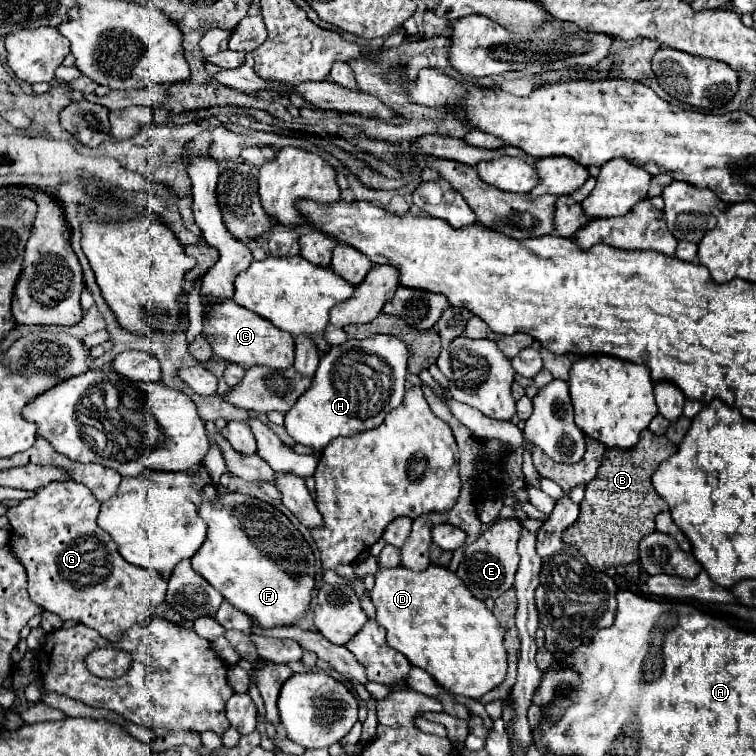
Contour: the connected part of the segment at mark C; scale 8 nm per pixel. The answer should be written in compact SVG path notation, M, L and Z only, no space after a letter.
M202 298L202 318L204 318L204 338L212 346L214 356L228 362L250 368L252 364L262 364L274 370L284 370L294 364L294 336L274 328L274 324L262 320L258 314L240 308L232 298L226 300L204 300Z

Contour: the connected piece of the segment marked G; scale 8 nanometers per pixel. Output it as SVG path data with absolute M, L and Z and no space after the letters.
M72 480L36 488L32 498L24 498L10 508L10 550L26 570L30 600L40 608L58 614L62 620L76 620L88 628L94 628L112 644L122 640L134 624L150 624L154 618L180 622L182 616L166 606L164 578L122 560L110 534L96 524L98 512L100 502L94 498L94 494L84 484Z

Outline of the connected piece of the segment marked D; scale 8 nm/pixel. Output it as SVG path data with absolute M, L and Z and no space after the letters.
M402 564L396 568L382 568L376 572L372 602L376 606L376 622L388 632L388 644L394 650L402 652L412 666L420 666L422 670L426 670L446 690L454 694L466 694L468 698L478 698L504 680L504 628L496 620L496 616L484 606L484 602L470 594L470 590L462 584L462 580L458 580L458 574L454 570L434 564L430 564L422 572L414 572Z

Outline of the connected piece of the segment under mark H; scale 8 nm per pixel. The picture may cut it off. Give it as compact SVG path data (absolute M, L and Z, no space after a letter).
M386 334L370 336L366 340L350 338L344 344L330 348L320 358L320 366L312 378L310 388L300 396L292 410L286 412L284 426L288 434L294 438L294 442L310 446L314 452L322 452L324 446L338 436L354 436L358 432L380 426L384 416L402 404L406 390L406 362L408 362L406 344L396 336Z

